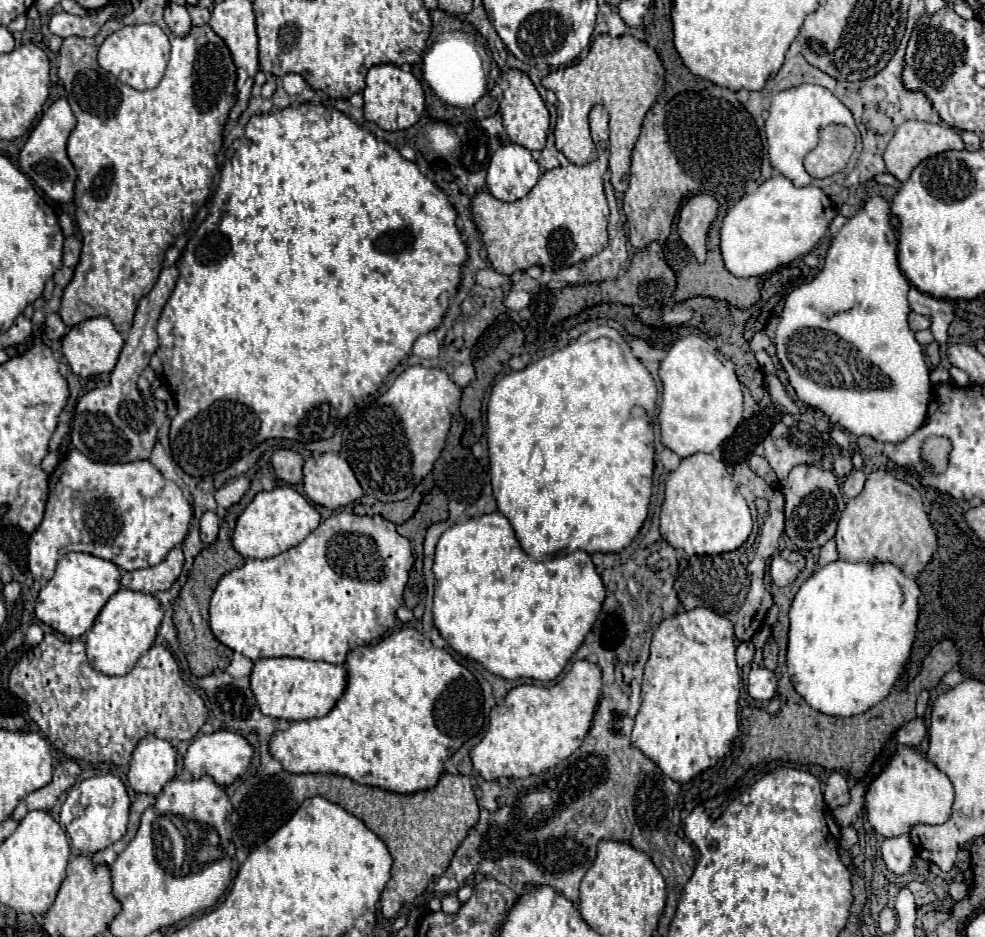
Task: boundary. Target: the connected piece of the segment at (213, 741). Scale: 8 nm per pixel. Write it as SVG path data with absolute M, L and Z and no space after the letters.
M216 731L210 735L196 737L190 743L190 747L184 755L184 769L190 771L192 779L200 779L204 775L210 775L216 785L226 787L226 785L234 783L240 775L244 775L244 771L250 765L250 759L252 759L252 747L242 735L230 733L230 731Z

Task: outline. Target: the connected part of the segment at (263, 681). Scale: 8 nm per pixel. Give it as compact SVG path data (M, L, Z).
M292 657L258 659L254 661L254 669L250 673L250 687L264 715L286 721L314 719L324 717L344 693L346 669L326 661L306 661Z

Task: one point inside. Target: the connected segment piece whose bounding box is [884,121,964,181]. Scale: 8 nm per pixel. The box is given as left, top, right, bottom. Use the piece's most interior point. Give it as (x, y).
(914, 141)

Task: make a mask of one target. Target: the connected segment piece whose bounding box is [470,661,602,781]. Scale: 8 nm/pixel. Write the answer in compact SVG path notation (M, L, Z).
M574 661L572 669L550 687L520 685L508 691L504 703L490 711L490 731L470 751L474 769L486 781L498 777L524 779L538 775L570 757L584 741L600 697L600 669L590 661Z

